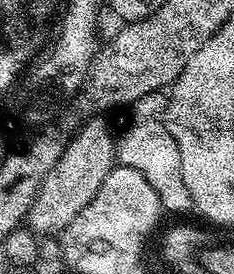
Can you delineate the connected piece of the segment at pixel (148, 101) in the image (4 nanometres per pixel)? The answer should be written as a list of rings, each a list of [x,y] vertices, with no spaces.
[[[154,92],[131,106],[133,120],[128,122],[127,129],[120,136],[118,133],[113,144],[113,156],[122,167],[133,168],[146,176],[147,182],[156,190],[159,205],[164,211],[190,213],[194,209],[194,204],[181,171],[180,151],[168,134],[166,125],[160,123],[160,117],[166,111],[167,97],[166,93]]]

